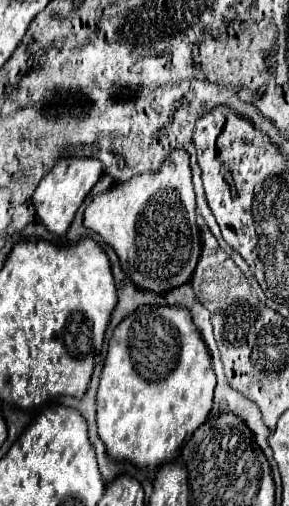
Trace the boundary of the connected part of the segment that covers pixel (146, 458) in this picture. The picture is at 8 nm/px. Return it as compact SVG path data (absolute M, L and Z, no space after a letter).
M143 305L115 327L109 341L97 389L99 439L105 443L111 459L129 461L137 467L159 467L165 461L173 461L183 441L207 419L213 405L213 389L211 355L191 315L175 305Z

